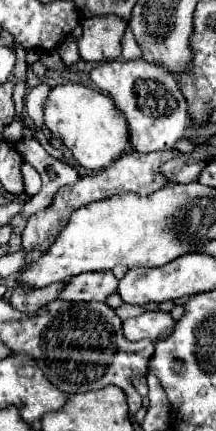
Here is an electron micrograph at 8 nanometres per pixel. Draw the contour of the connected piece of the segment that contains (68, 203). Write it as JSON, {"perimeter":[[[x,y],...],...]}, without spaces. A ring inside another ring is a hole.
{"perimeter":[[[131,151],[131,153],[121,155],[109,167],[105,167],[101,171],[93,171],[89,175],[83,175],[77,185],[69,185],[65,189],[59,189],[53,197],[53,203],[47,209],[37,211],[35,215],[29,217],[27,227],[23,231],[23,249],[45,253],[49,249],[49,245],[53,245],[53,241],[57,239],[57,233],[61,233],[61,229],[65,227],[65,221],[69,219],[69,213],[73,213],[75,209],[79,209],[79,207],[83,207],[91,201],[101,201],[101,199],[121,195],[121,193],[127,193],[127,191],[147,195],[147,193],[153,193],[153,191],[165,187],[167,181],[165,181],[165,175],[161,173],[161,165],[165,161],[171,161],[173,157],[179,157],[179,155],[181,155],[179,151],[159,151],[159,153]]]}

